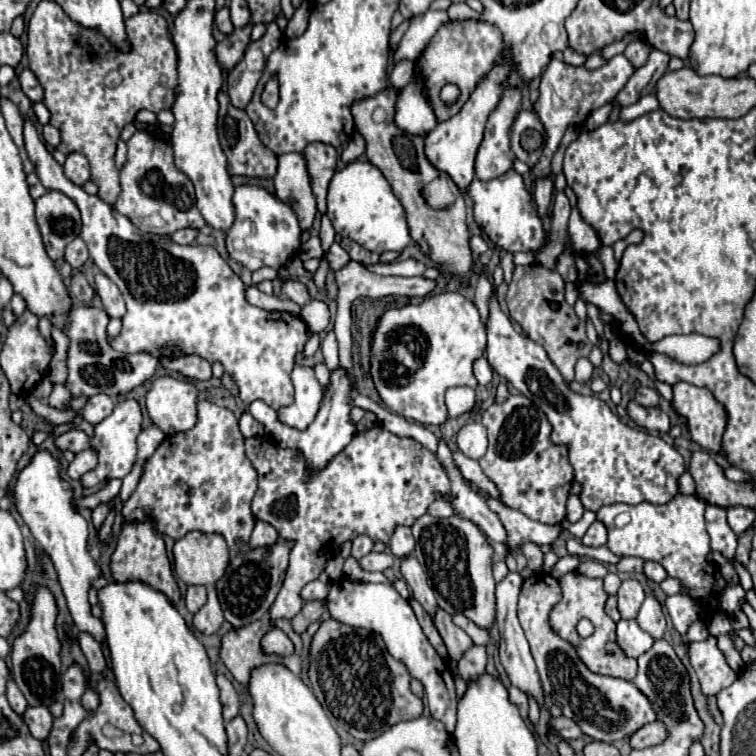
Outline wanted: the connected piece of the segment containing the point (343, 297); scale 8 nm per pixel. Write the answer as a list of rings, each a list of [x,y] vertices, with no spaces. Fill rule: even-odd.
[[[348,263],[346,267],[342,267],[340,271],[334,273],[336,275],[336,283],[338,283],[338,313],[336,313],[336,321],[334,321],[334,331],[338,337],[338,345],[340,345],[340,363],[342,367],[350,373],[352,371],[352,335],[350,335],[350,327],[352,327],[352,317],[350,317],[350,307],[354,303],[354,299],[358,297],[372,297],[372,299],[380,299],[386,295],[406,295],[406,297],[426,297],[434,291],[436,283],[432,279],[426,277],[382,277],[376,273],[370,273],[366,267],[362,267],[360,263]]]

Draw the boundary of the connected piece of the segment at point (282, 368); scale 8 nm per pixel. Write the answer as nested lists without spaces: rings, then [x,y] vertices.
[[[24,119],[24,147],[34,163],[34,171],[40,177],[46,189],[56,189],[68,195],[82,213],[82,233],[80,237],[88,245],[90,259],[94,265],[110,277],[126,301],[126,315],[122,317],[122,333],[110,339],[112,347],[122,353],[148,353],[156,359],[160,357],[178,357],[178,355],[198,355],[204,357],[208,363],[222,363],[226,373],[240,389],[240,399],[244,403],[252,403],[256,399],[264,401],[272,409],[280,409],[292,403],[294,385],[290,381],[290,373],[296,363],[296,355],[304,351],[304,343],[310,339],[310,329],[300,317],[292,317],[290,313],[282,313],[276,317],[260,307],[254,307],[244,297],[244,283],[242,279],[228,267],[228,263],[220,257],[214,247],[202,245],[178,245],[168,237],[142,233],[138,227],[130,223],[124,215],[116,213],[114,207],[106,205],[98,195],[88,195],[82,187],[74,185],[70,179],[64,177],[62,167],[50,155],[46,145],[42,143],[36,125],[32,119]]]

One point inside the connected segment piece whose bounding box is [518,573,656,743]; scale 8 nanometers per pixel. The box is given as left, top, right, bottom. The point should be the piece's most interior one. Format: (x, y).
(607, 709)

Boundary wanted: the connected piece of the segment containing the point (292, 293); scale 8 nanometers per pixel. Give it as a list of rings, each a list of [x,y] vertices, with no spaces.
[[[286,279],[282,281],[282,295],[290,301],[294,301],[296,305],[306,305],[312,301],[310,293],[308,293],[308,287],[300,281],[292,281],[292,279]]]

